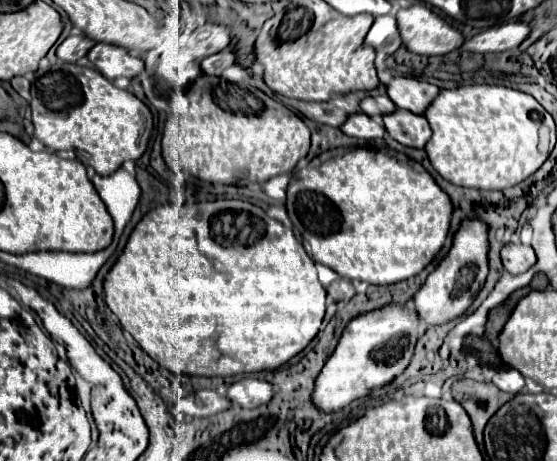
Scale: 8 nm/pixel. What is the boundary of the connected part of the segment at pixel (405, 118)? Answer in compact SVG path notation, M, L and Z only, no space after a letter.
M396 109L390 115L382 117L384 127L392 139L408 147L424 147L432 135L432 129L424 115L416 115L404 109Z

